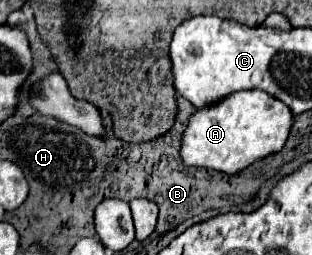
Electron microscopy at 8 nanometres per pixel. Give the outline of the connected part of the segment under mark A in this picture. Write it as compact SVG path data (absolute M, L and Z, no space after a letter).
M239 90L219 102L197 108L181 134L179 154L185 166L203 166L235 174L259 158L277 152L293 124L291 110L261 90Z

